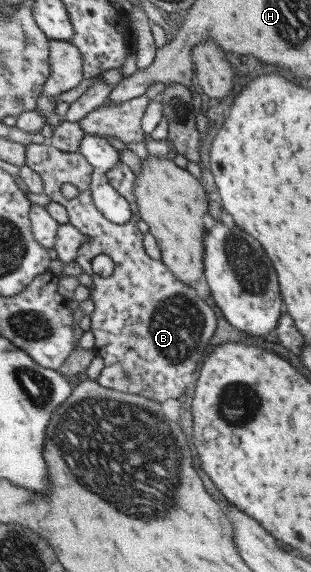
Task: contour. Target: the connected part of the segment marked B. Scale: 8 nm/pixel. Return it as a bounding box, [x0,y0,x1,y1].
[26,144,215,405]

